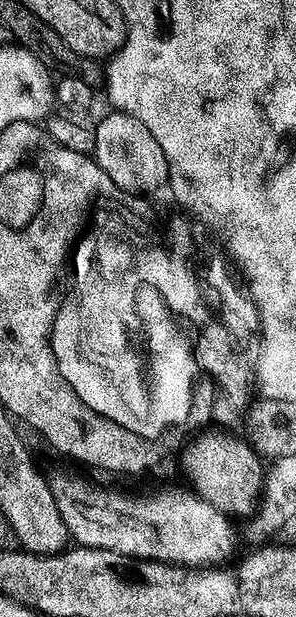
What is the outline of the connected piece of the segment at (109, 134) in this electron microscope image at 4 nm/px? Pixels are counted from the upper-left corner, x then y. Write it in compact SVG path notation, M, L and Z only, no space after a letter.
M107 111L107 114L105 114L99 122L94 122L93 128L95 131L95 151L93 154L94 159L97 164L99 164L99 166L101 167L101 171L105 175L109 175L109 179L113 179L122 191L127 191L128 188L138 189L139 191L141 189L146 189L149 195L158 194L161 190L159 188L164 188L164 186L167 185L167 164L165 163L165 155L162 154L161 147L157 144L157 139L153 139L153 134L145 128L145 123L141 123L141 119L133 119L133 115L129 115L128 113L120 113L118 111Z

